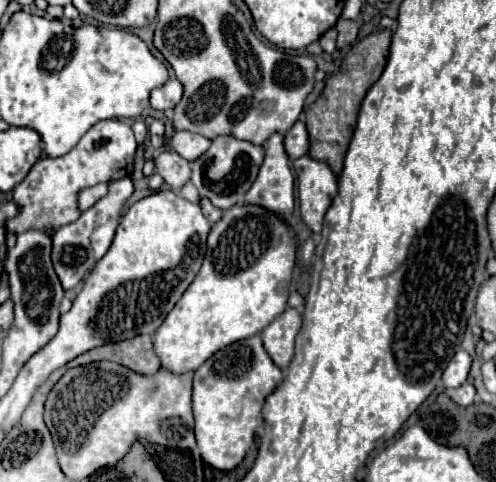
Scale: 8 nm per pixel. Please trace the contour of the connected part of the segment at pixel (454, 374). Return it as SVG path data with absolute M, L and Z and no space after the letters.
M458 350L454 354L454 358L448 362L444 374L442 374L442 382L446 388L456 388L456 386L462 386L468 378L468 370L470 370L470 364L472 364L472 358L468 352L464 350Z

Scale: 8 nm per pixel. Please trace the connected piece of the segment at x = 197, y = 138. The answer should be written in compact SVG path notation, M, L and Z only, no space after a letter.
M176 132L172 136L172 142L170 142L170 148L176 150L182 158L186 158L188 162L194 162L196 158L200 158L208 148L210 148L210 140L200 136L200 134L192 134L192 132Z

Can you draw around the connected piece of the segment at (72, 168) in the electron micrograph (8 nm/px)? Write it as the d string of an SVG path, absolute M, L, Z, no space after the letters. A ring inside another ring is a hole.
M102 120L94 124L80 142L60 158L40 158L28 176L14 188L12 200L20 208L18 216L6 220L6 230L22 234L26 230L52 230L56 232L64 224L76 222L80 216L78 194L94 184L112 182L132 174L136 140L132 128L124 120Z

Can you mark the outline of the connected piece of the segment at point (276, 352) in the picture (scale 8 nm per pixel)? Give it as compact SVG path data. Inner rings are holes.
M286 308L278 318L274 318L264 330L262 330L262 342L272 358L272 362L286 370L292 356L294 356L294 340L300 330L300 312L294 308Z

